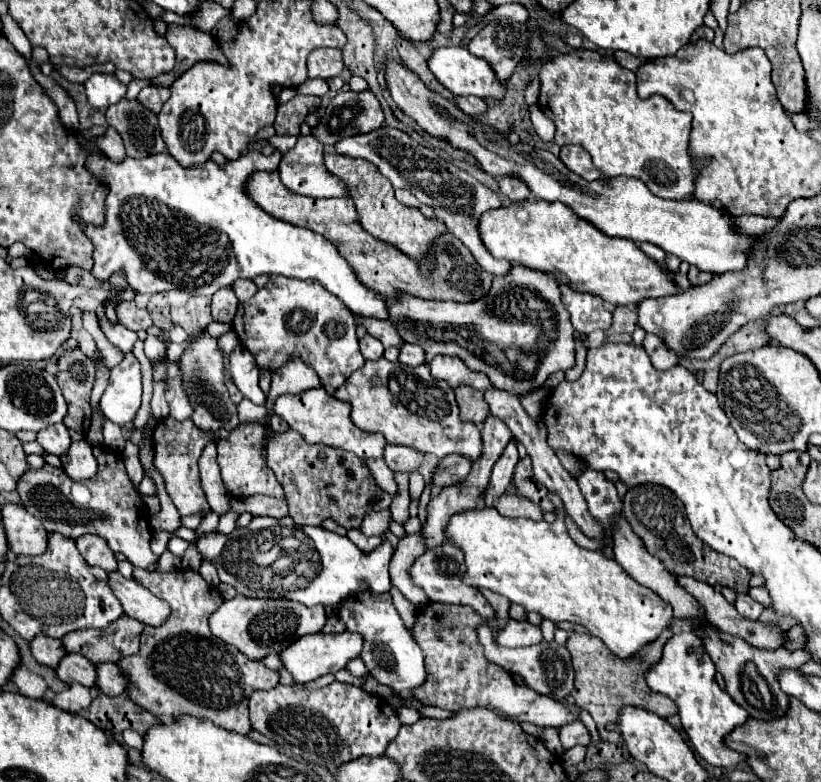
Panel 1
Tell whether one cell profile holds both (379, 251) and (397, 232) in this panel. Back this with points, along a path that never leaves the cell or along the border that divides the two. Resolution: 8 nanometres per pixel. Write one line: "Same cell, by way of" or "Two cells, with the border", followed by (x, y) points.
Two cells, with the border (364, 228), (374, 238), (379, 238), (388, 244), (393, 244), (411, 258)

